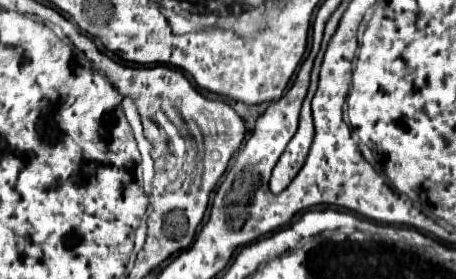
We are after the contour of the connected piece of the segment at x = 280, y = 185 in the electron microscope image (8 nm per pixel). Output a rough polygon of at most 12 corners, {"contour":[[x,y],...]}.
{"contour":[[312,78],[300,126],[272,170],[270,190],[280,194],[302,168],[314,138]]}

